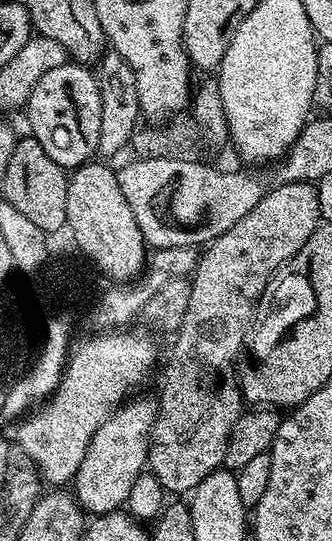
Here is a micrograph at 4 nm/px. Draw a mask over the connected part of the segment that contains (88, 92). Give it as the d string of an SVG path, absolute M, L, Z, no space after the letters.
M75 61L58 65L58 69L50 69L50 73L46 73L42 81L34 85L26 104L31 138L36 139L38 145L46 149L46 154L65 169L83 167L97 154L98 132L102 126L102 97L96 84L96 75L88 71L91 70L85 64Z

